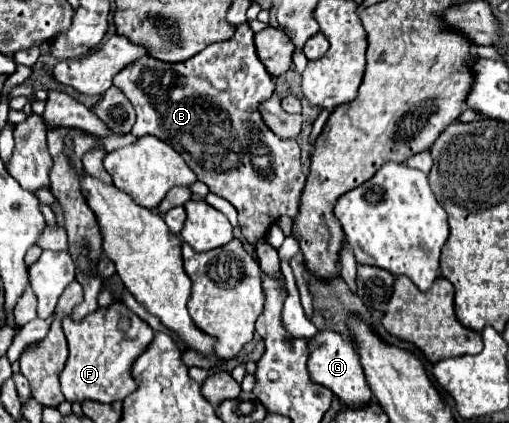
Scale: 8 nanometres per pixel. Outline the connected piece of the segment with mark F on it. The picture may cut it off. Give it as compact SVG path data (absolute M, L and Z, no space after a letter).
M115 302L109 308L99 308L97 312L87 314L81 322L65 318L63 332L69 342L69 358L59 378L61 392L67 402L95 400L101 404L111 404L125 400L125 396L135 392L131 364L139 354L147 350L155 334L147 322L133 314L123 302Z

